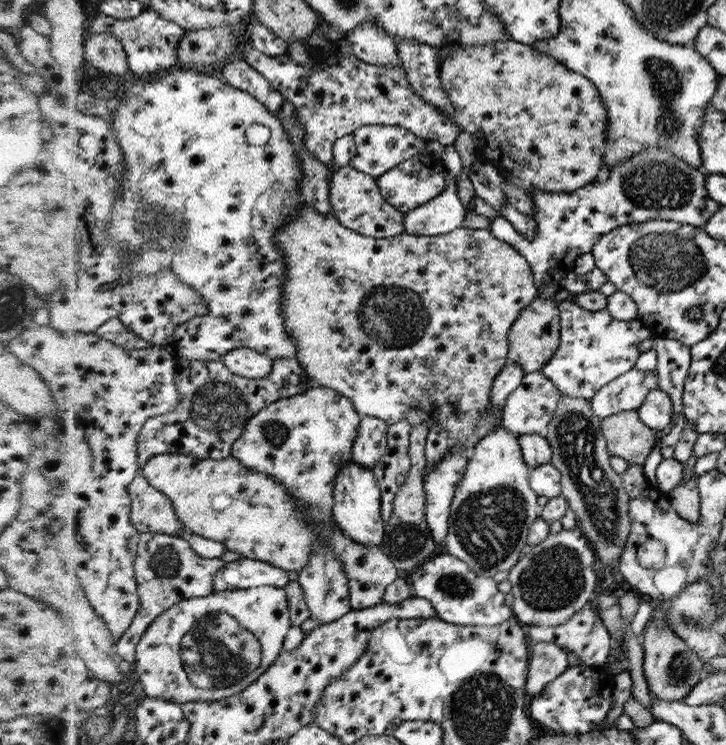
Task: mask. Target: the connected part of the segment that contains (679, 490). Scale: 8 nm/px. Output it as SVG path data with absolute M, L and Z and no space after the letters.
M697 479L683 481L667 493L670 506L674 507L678 514L689 520L690 524L698 524L700 518L700 501Z

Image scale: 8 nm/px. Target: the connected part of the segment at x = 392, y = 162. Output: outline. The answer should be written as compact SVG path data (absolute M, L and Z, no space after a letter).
M368 124L354 130L354 142L357 149L354 158L348 166L358 169L360 172L368 173L374 179L382 176L391 168L398 166L401 162L412 158L415 154L425 150L427 141L418 138L405 128L390 126L389 124Z

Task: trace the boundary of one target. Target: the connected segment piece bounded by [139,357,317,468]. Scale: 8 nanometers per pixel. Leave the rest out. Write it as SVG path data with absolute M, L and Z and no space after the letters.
M298 358L276 359L273 371L264 379L253 379L234 373L223 359L197 361L180 359L177 383L183 402L174 412L150 419L139 436L141 468L159 454L193 454L212 460L233 456L237 440L245 434L246 425L263 408L279 400L295 397L317 386Z

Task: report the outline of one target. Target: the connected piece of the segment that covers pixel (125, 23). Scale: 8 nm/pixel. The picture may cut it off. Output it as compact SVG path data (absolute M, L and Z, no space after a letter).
M154 7L143 10L136 18L119 19L115 16L92 9L93 19L90 34L100 34L101 32L113 32L124 42L126 53L129 55L129 66L135 75L146 76L146 74L156 74L156 72L170 72L170 68L178 66L180 62L180 46L182 39L189 30L180 26L177 22L166 18Z

